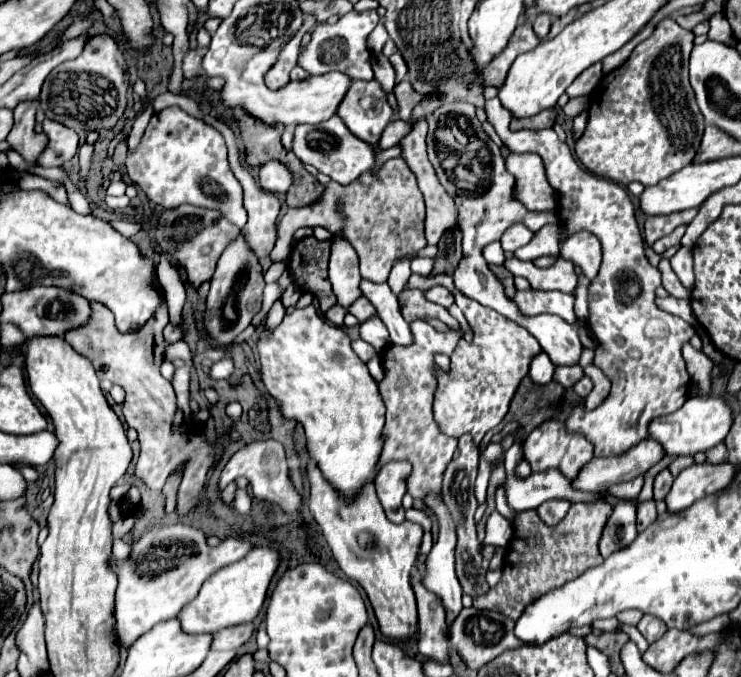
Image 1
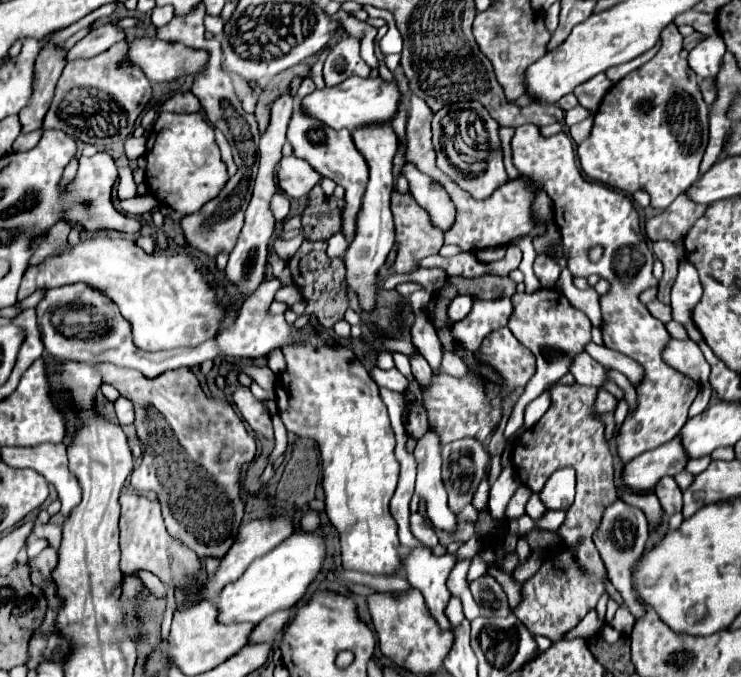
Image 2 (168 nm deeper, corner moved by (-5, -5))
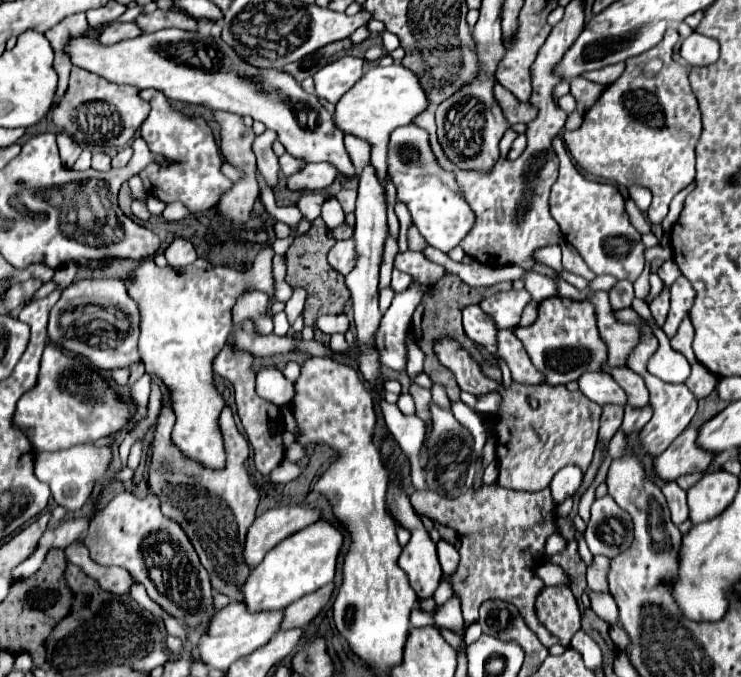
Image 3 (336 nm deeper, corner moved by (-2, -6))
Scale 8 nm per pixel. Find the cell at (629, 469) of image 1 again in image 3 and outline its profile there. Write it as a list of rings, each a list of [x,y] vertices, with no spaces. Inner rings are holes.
[[[687,427],[657,459],[655,473],[665,481],[675,481],[687,473],[705,473],[713,463],[715,453],[697,445],[697,431]]]

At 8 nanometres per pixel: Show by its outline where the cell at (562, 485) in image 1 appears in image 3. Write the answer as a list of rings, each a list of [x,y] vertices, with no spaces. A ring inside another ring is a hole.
[[[577,465],[561,469],[551,481],[551,493],[557,503],[563,503],[567,497],[573,497],[583,481],[583,471]]]

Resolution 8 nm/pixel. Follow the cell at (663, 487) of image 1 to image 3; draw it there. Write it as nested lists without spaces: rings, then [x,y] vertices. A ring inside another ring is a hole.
[[[675,481],[665,483],[665,487],[663,487],[661,491],[663,491],[663,495],[667,497],[673,523],[675,523],[675,525],[681,525],[683,521],[687,521],[687,519],[689,519],[689,507],[687,507],[685,491],[683,491]]]

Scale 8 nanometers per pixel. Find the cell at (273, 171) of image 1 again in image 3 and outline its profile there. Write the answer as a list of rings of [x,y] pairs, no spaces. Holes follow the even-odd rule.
[[[309,163],[301,173],[289,177],[289,189],[293,191],[319,191],[329,187],[339,177],[339,171],[331,163]]]

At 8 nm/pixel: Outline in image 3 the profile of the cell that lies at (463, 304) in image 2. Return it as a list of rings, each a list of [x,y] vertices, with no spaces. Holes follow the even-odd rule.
[[[469,305],[463,309],[463,327],[469,339],[485,347],[493,357],[497,355],[497,327],[491,317],[487,317],[479,305]]]

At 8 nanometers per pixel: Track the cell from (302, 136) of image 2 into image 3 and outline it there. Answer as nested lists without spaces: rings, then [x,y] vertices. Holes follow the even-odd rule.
[[[161,29],[155,33],[143,33],[135,39],[117,41],[113,45],[101,45],[95,37],[81,35],[71,37],[63,51],[75,67],[97,73],[107,81],[127,83],[137,89],[151,87],[173,101],[201,105],[211,111],[235,113],[239,117],[249,115],[253,121],[261,121],[267,129],[275,131],[277,139],[293,157],[307,159],[309,163],[329,161],[343,175],[355,175],[355,167],[343,145],[343,131],[333,123],[333,117],[315,95],[305,93],[291,75],[279,69],[259,69],[249,65],[245,59],[237,57],[229,45],[201,37],[201,29]],[[201,41],[205,41],[205,45],[217,45],[217,49],[225,53],[225,69],[221,69],[221,73],[209,73],[209,63],[197,59],[197,53],[201,53]],[[249,77],[261,77],[261,81],[265,81],[265,89],[257,89]]]

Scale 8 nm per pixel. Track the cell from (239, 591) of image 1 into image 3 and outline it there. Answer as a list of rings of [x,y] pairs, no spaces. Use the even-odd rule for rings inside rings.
[[[317,521],[281,541],[265,555],[261,565],[257,565],[249,575],[249,581],[243,589],[245,605],[249,605],[249,609],[253,611],[285,609],[303,595],[313,593],[323,585],[331,583],[335,577],[335,565],[343,547],[343,539],[345,529],[341,525],[333,525],[331,521]]]

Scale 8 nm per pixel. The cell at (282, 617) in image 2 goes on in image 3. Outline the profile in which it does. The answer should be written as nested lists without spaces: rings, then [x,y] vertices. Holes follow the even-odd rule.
[[[329,583],[321,589],[317,589],[315,593],[309,593],[305,597],[301,597],[299,601],[291,603],[285,609],[285,621],[283,621],[281,629],[293,629],[293,627],[309,625],[329,603],[329,599],[333,595],[333,589],[335,589],[335,585]]]

